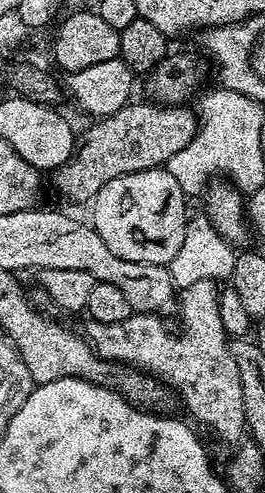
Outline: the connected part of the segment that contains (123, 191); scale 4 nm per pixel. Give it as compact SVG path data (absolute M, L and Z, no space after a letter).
M166 167L123 173L118 179L110 179L110 183L106 183L106 187L102 187L98 195L92 198L90 224L98 235L102 235L102 243L106 243L116 257L130 259L134 263L154 263L167 267L174 255L178 255L178 247L182 247L182 238L186 235L189 210L184 201L187 201L186 194L182 187L178 187L178 179L174 179Z

